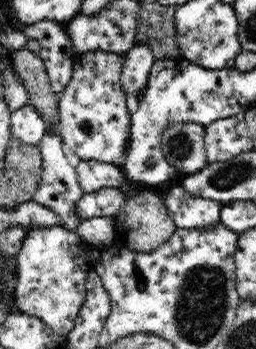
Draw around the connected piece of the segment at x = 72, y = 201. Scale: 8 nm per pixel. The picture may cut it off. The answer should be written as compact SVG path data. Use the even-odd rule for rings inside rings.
M46 131L44 137L38 142L42 161L42 176L32 201L41 204L59 216L59 226L76 233L77 226L82 222L80 216L76 214L76 209L85 193L80 186L76 169L71 167L65 152L63 152L63 141L60 134Z

